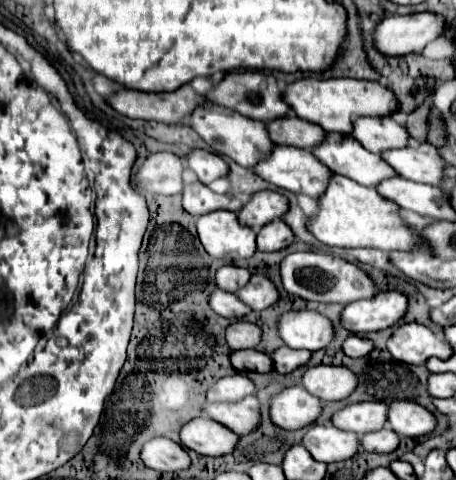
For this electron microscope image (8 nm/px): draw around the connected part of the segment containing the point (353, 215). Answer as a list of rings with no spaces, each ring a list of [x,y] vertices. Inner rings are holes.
[[[332,175],[326,191],[318,199],[318,213],[306,221],[306,229],[328,247],[370,247],[384,253],[414,251],[420,241],[396,211],[398,205],[380,197],[374,187],[364,187],[348,177]]]

